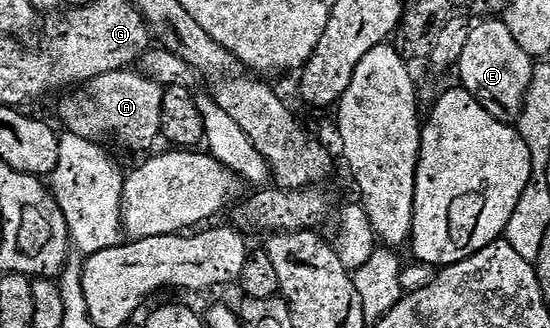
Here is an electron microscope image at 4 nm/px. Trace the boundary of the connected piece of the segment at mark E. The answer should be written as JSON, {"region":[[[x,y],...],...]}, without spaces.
{"region":[[[485,18],[470,27],[467,47],[456,71],[461,72],[460,87],[472,94],[492,116],[504,124],[516,125],[531,86],[534,67],[534,57],[529,56],[519,42],[515,42],[504,19]]]}

